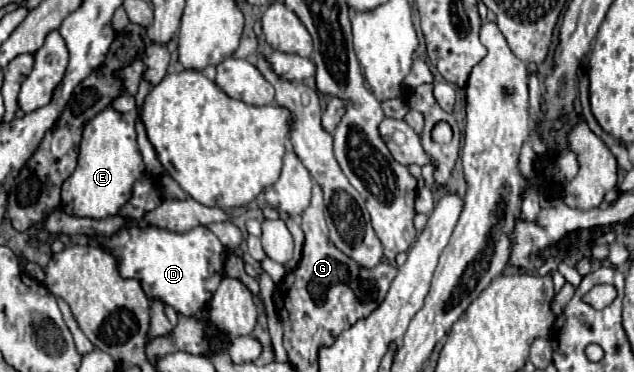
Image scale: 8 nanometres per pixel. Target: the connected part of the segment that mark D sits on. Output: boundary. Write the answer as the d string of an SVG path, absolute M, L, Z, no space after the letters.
M203 225L187 233L171 233L157 227L125 227L117 235L109 239L97 237L97 241L117 257L123 277L141 281L141 287L149 299L159 297L183 315L203 311L223 279L227 249L221 245L217 235Z

